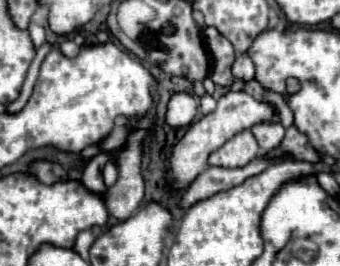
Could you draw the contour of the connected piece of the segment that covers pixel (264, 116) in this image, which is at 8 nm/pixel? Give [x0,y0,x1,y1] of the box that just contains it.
[170,92,276,190]

